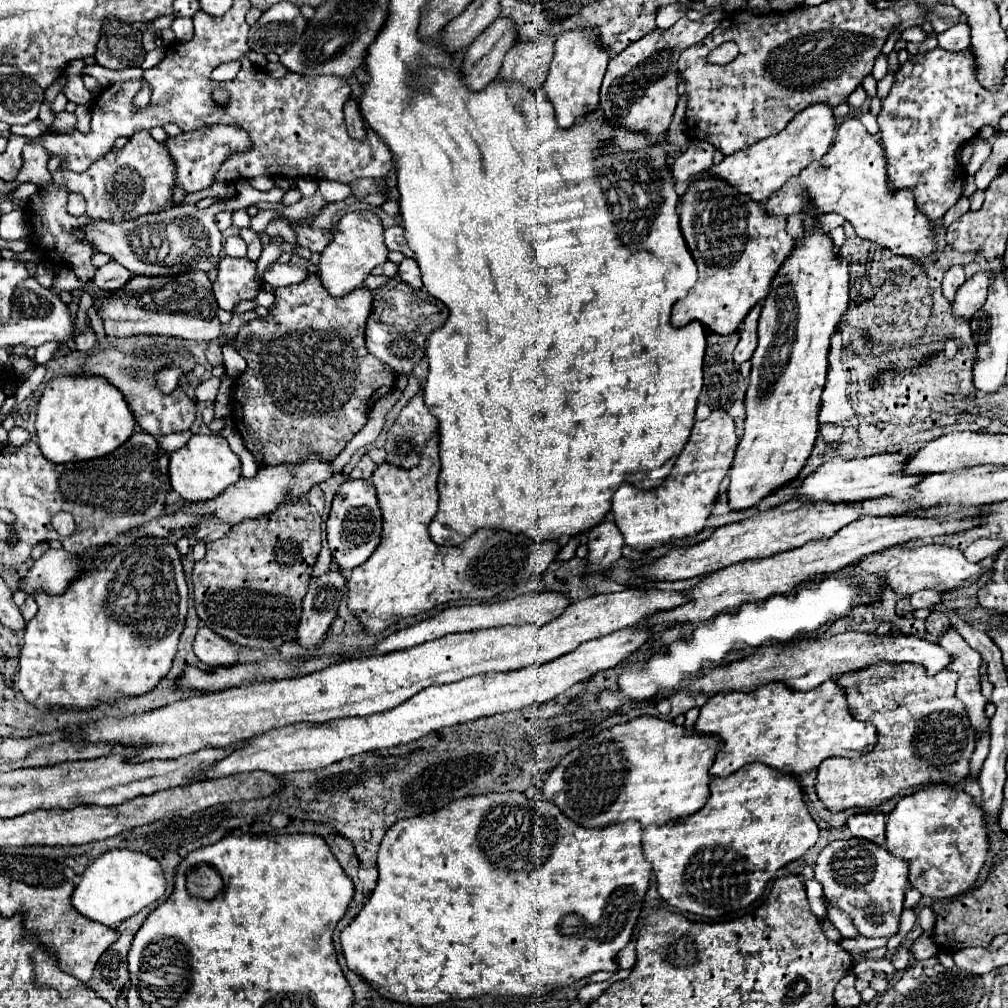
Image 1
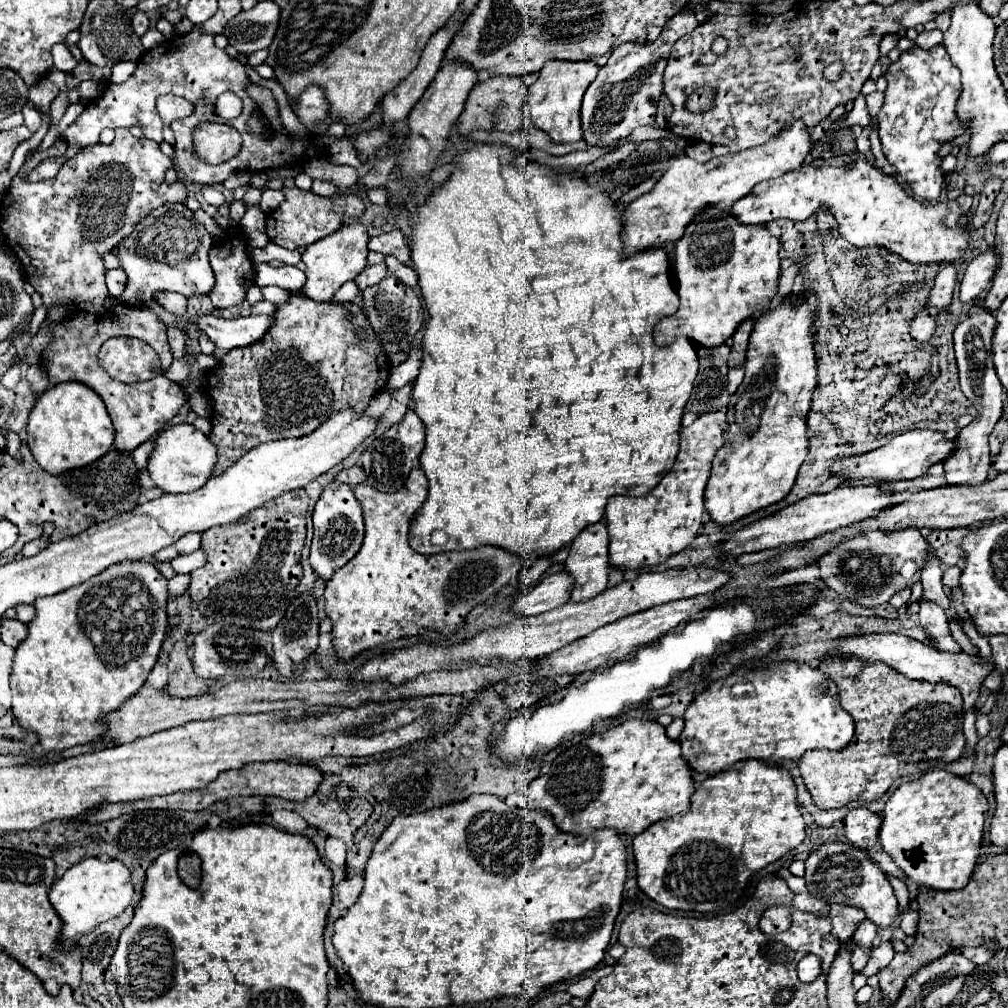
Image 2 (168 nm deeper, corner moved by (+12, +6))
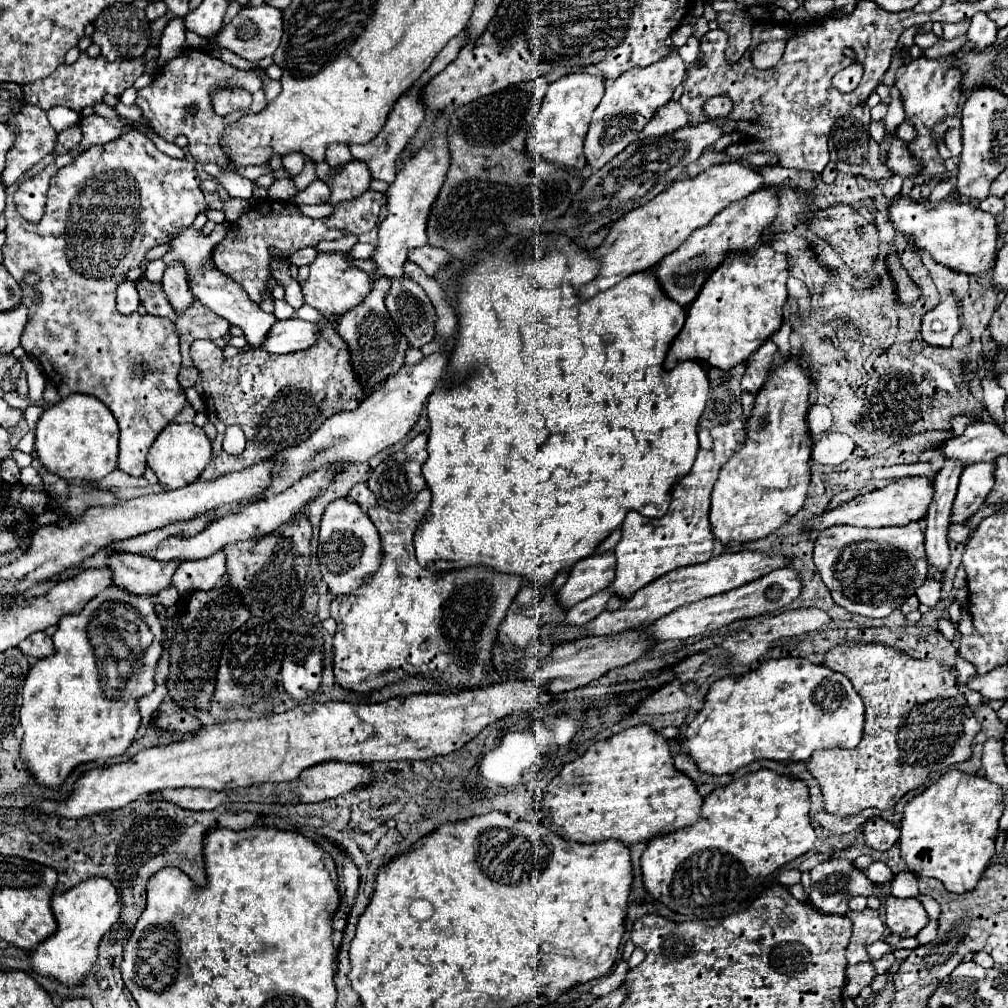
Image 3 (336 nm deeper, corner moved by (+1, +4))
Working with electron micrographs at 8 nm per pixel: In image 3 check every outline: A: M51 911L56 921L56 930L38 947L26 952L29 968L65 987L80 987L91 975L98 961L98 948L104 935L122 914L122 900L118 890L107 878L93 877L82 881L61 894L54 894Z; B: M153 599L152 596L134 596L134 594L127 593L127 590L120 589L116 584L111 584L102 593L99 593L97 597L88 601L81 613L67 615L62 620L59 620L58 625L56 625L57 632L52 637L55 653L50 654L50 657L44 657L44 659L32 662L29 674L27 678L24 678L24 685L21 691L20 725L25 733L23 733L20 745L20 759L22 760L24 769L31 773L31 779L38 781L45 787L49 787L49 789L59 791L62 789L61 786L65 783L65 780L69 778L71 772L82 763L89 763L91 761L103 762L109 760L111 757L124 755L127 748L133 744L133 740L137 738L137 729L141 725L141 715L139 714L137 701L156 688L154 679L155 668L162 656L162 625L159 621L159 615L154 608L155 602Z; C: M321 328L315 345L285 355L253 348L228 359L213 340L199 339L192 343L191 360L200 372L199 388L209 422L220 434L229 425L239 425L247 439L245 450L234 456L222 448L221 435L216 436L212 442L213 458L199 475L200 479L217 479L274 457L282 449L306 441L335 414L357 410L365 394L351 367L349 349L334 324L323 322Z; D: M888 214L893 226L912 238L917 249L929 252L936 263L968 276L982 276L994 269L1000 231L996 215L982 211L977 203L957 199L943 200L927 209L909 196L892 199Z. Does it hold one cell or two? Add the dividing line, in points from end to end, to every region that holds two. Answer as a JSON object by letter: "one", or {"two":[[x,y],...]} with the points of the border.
{"A":"one","B":"one","C":"one","D":"one"}

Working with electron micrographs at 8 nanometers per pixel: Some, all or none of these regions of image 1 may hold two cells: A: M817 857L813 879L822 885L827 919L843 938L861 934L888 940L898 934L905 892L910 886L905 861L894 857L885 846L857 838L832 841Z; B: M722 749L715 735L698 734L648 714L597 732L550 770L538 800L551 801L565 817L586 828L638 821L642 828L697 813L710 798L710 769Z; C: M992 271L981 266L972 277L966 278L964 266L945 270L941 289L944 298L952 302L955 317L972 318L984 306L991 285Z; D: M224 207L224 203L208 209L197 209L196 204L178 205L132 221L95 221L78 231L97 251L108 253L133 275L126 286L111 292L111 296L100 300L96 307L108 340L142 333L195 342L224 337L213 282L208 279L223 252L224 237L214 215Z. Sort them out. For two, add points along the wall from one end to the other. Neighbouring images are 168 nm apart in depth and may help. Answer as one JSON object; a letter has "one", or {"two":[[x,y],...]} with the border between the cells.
{"A":{"two":[[824,899],[841,908],[850,917],[859,933]]},"B":"one","C":{"two":[[967,279],[955,292],[953,302]]},"D":{"two":[[208,274],[201,271],[187,271],[174,276],[133,276]]}}

